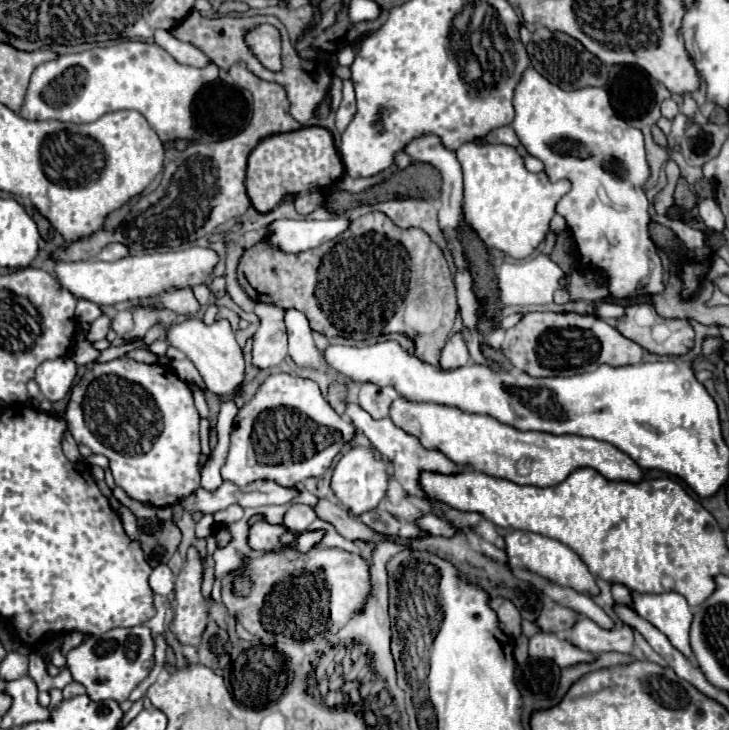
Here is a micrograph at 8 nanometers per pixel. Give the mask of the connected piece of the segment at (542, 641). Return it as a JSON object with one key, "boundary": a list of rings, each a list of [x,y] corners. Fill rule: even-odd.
{"boundary":[[[536,633],[534,639],[530,641],[530,649],[528,654],[531,658],[550,659],[554,661],[558,667],[568,667],[580,661],[592,661],[594,655],[580,651],[578,647],[574,647],[570,641],[556,637],[554,633]]]}

